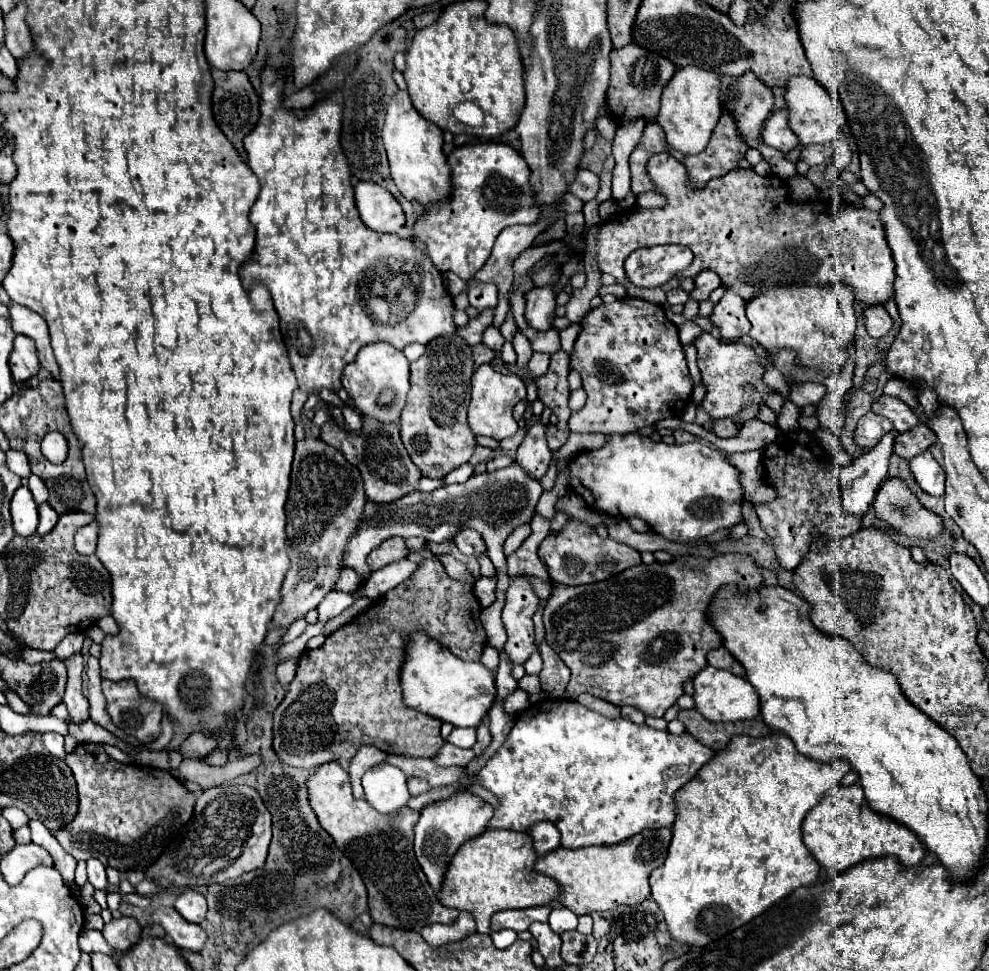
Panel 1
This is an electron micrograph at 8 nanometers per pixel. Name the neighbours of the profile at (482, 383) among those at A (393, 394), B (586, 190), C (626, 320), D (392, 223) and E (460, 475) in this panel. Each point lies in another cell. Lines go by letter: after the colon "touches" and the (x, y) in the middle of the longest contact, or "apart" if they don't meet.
A: apart
B: apart
C: apart
D: apart
E: apart

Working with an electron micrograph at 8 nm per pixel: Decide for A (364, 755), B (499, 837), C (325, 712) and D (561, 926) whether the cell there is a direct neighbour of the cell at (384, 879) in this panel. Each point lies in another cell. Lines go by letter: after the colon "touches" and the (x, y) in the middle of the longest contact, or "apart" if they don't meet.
A: touches (351, 785)
B: touches (444, 905)
C: touches (328, 762)
D: apart

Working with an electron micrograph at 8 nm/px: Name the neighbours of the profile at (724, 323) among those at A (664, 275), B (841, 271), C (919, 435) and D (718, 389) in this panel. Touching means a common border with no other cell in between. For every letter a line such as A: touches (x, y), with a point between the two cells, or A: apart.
A: apart
B: touches (737, 295)
C: apart
D: touches (728, 341)

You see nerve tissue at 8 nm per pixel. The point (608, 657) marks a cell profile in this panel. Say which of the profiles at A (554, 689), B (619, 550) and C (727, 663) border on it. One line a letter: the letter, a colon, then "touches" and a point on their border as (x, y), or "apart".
A: touches (562, 662)
B: touches (569, 584)
C: touches (708, 652)

